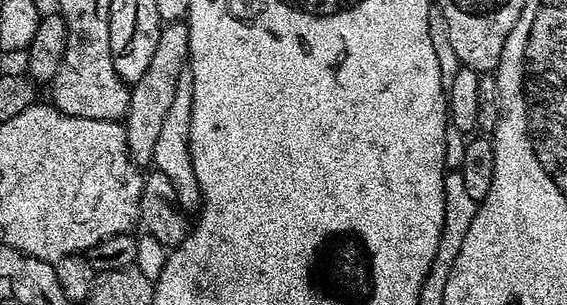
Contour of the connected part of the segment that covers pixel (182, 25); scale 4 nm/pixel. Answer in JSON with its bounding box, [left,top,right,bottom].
[122,20,189,168]

